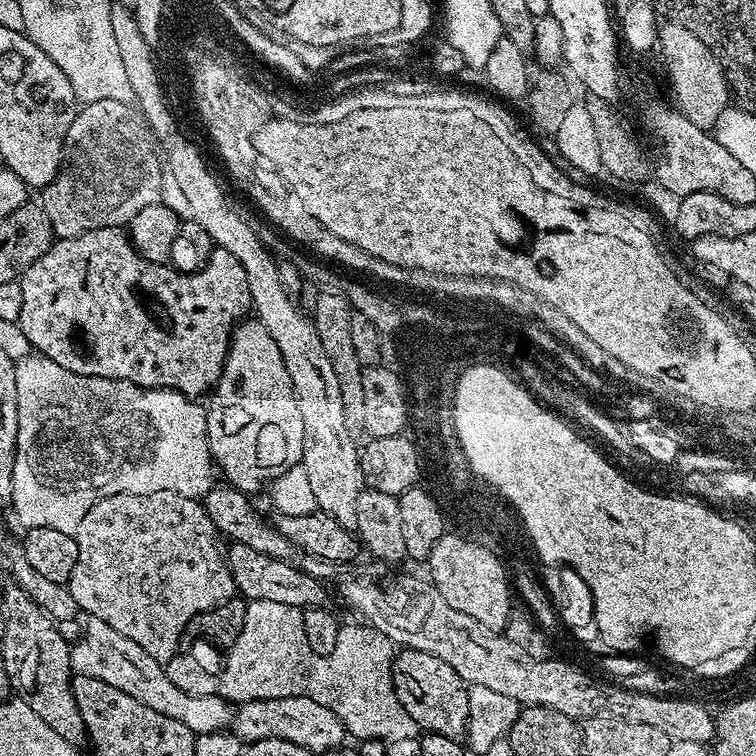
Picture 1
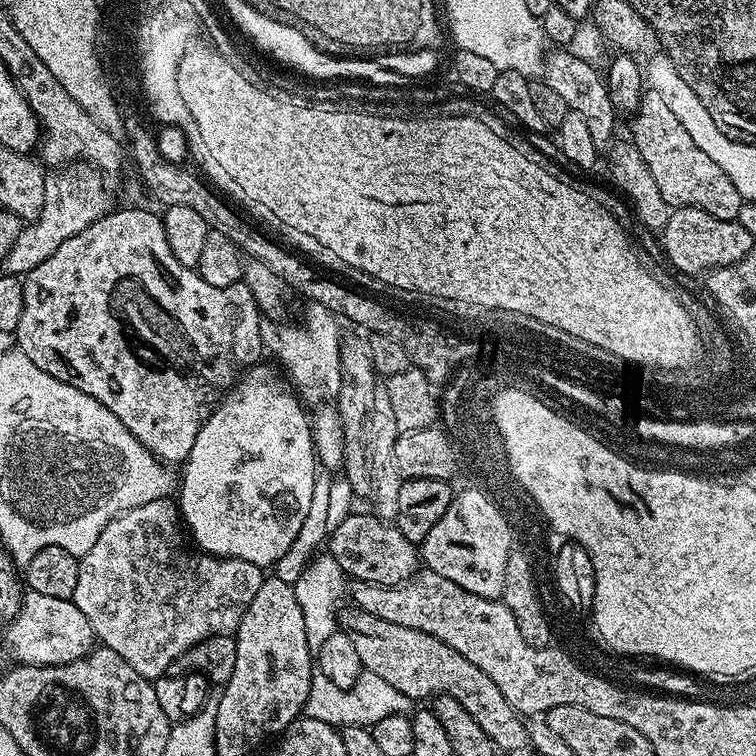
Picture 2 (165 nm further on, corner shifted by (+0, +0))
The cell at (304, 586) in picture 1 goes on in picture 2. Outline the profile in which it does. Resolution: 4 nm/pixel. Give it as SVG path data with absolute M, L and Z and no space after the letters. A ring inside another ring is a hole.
M348 606L344 613L339 613L338 624L347 632L350 642L354 642L361 669L390 682L390 686L406 694L409 701L424 700L437 694L449 696L462 702L462 710L466 710L466 714L470 714L470 718L474 718L474 722L486 730L499 751L501 748L504 752L520 752L524 747L529 747L525 721L510 706L510 702L502 698L502 690L494 686L490 674L474 666L474 662L462 658L462 654L446 646L446 642L417 628L398 626L394 622L386 622L386 618L374 618L374 614L366 614L355 606Z

